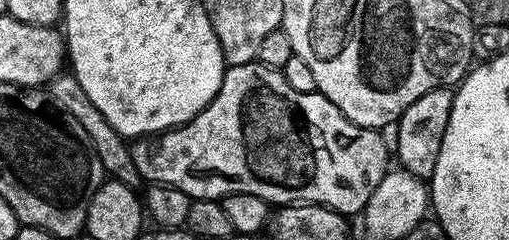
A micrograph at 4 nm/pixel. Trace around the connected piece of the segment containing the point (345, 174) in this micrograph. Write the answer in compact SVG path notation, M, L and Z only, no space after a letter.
M258 60L227 66L217 96L196 118L185 126L163 131L157 141L136 141L131 146L131 155L140 179L176 186L192 200L219 200L224 197L222 194L251 194L252 199L264 198L272 204L328 206L344 216L358 215L367 207L373 188L381 184L389 169L389 153L380 131L353 124L324 94L306 94L289 88L282 72L262 66Z

